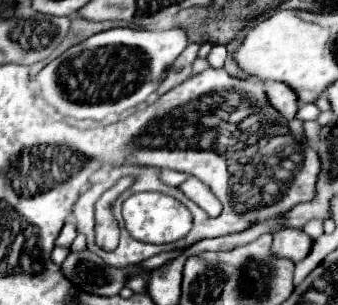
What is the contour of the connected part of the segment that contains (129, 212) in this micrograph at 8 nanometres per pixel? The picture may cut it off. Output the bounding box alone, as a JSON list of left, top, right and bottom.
[123,191,193,245]

